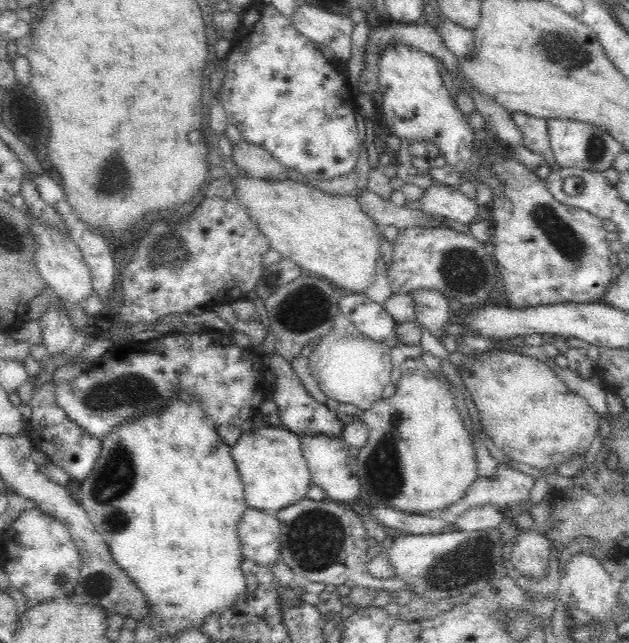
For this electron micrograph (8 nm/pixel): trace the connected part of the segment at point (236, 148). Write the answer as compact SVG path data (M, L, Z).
M241 139L232 148L232 161L242 171L247 172L248 176L267 178L268 180L284 180L284 178L288 178L286 167L263 146Z

